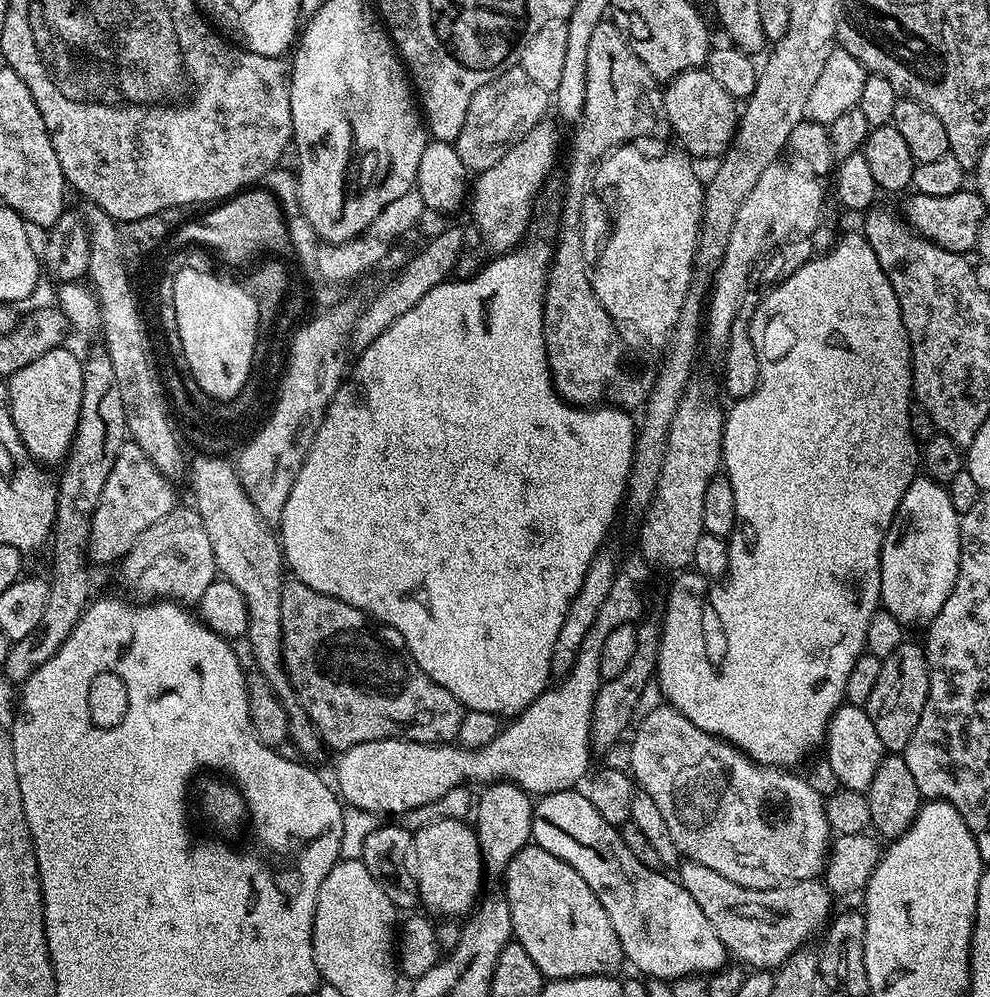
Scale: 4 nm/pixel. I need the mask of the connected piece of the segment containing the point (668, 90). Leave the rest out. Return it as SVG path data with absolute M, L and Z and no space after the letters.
M703 67L691 68L667 81L663 89L666 124L676 131L679 143L693 158L699 156L723 157L728 145L736 136L738 123L738 100L722 88L712 73Z

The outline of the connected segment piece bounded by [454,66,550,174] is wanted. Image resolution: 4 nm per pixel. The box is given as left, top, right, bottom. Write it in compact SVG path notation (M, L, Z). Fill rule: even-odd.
M519 66L507 68L502 75L486 82L482 90L474 93L470 98L470 106L466 109L466 122L462 122L462 134L454 141L454 147L463 166L472 174L479 174L490 170L498 158L502 158L534 126L538 126L550 112L550 94L542 90L531 78L526 75L526 70Z

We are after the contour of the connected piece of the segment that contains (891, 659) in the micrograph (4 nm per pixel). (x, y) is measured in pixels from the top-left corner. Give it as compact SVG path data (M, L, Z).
M905 642L882 660L882 670L878 673L878 683L870 693L866 711L870 722L874 722L874 730L878 730L878 738L882 738L882 746L892 754L902 754L918 727L918 718L922 718L922 706L926 706L926 698L930 694L930 674L928 673L928 653L911 642Z

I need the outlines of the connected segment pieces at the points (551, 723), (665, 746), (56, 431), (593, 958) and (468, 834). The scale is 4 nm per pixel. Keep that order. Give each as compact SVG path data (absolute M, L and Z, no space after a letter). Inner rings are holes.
M594 619L593 625L582 638L570 672L561 679L563 681L545 689L538 699L524 708L520 715L511 719L494 740L484 747L462 748L456 744L439 745L416 743L404 739L376 739L348 748L339 755L340 760L336 768L338 784L336 788L341 799L346 804L348 802L349 807L375 816L382 816L382 814L401 816L417 807L441 801L450 789L471 784L470 782L513 783L534 796L575 789L587 775L590 754L592 755L589 728L592 721L593 700L602 683L601 660L603 647L606 644L606 635L602 634L601 630L601 619Z
M661 706L646 714L638 720L634 733L636 737L630 740L632 745L632 767L631 775L635 783L643 791L654 798L658 805L658 811L662 818L666 818L666 827L670 829L670 838L674 838L674 846L678 846L681 857L698 862L718 874L722 878L730 878L730 882L738 882L738 886L747 888L776 888L780 884L791 884L794 880L814 880L823 873L828 858L830 847L830 829L826 822L826 810L824 809L825 797L819 796L803 775L795 776L795 771L785 770L780 766L769 766L767 764L755 764L744 752L739 752L734 745L726 743L718 736L706 734L706 730L698 730L690 718L686 718L677 708Z
M61 346L52 352L42 354L42 358L38 358L34 362L30 362L30 366L22 366L22 370L18 370L18 374L14 374L7 381L8 386L8 407L12 410L12 421L16 427L15 435L20 436L20 440L24 443L24 448L33 456L36 460L57 460L57 462L63 461L68 455L68 450L72 446L72 440L76 437L76 423L80 417L80 403L82 402L82 386L84 385L84 366L72 352L67 352L67 347Z
M534 842L518 850L503 873L504 892L512 919L515 943L530 954L534 966L549 981L579 976L612 976L625 963L624 951L610 926L602 902L582 882L582 874L562 858L554 858Z
M438 820L414 833L420 904L428 907L433 917L467 917L481 899L480 883L486 877L486 865L476 833L466 825L464 820Z

